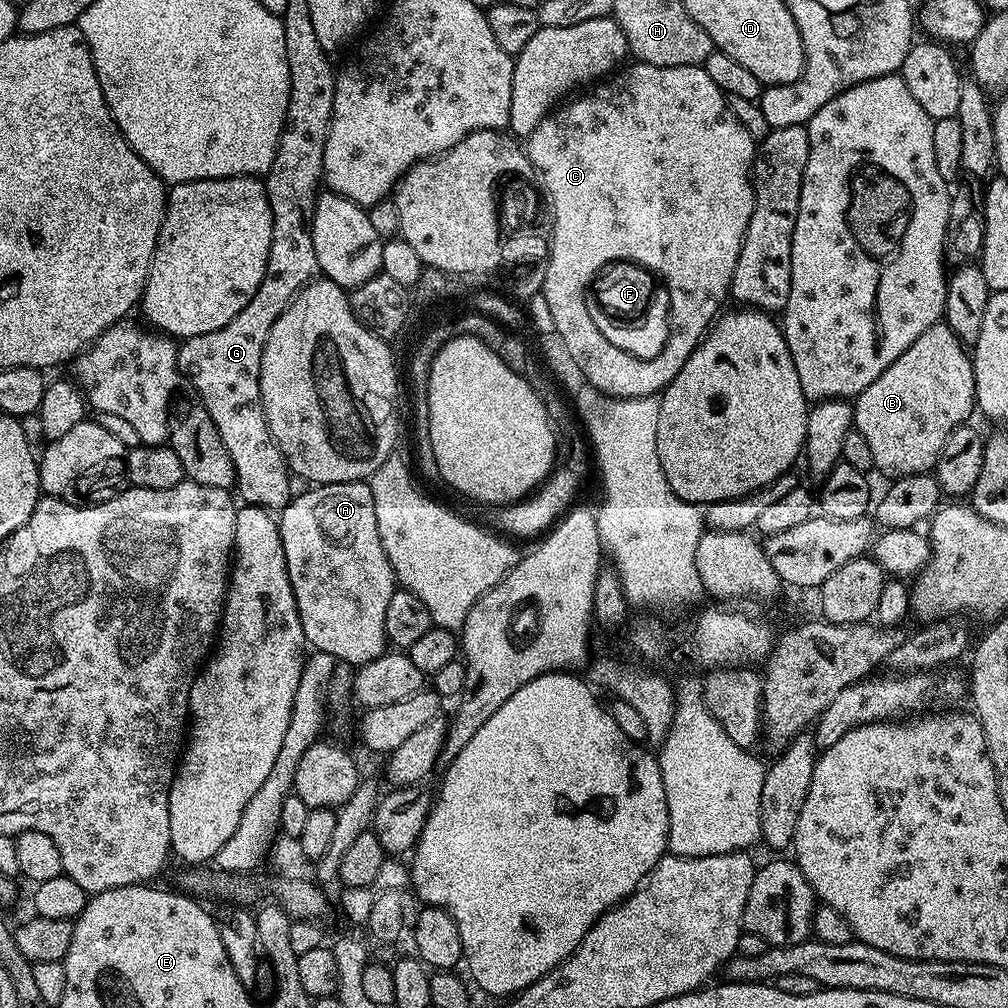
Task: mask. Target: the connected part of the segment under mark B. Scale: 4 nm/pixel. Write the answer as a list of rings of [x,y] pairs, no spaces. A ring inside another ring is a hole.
[[[943,322],[931,324],[862,394],[855,397],[852,409],[852,422],[855,431],[866,438],[870,451],[876,463],[875,471],[881,472],[887,478],[909,476],[910,474],[931,473],[936,467],[938,458],[946,446],[946,438],[955,428],[961,427],[964,420],[976,408],[976,391],[974,390],[974,370],[969,349],[950,330],[950,326]]]

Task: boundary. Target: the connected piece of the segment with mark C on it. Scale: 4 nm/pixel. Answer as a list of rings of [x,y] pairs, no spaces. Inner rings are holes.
[[[639,62],[630,64],[621,67],[611,78],[597,83],[593,87],[597,87],[593,92],[588,92],[585,96],[578,97],[577,100],[569,99],[567,102],[561,103],[559,107],[549,112],[543,122],[526,138],[528,161],[532,164],[532,171],[540,177],[544,199],[550,209],[550,247],[548,262],[542,268],[542,272],[544,272],[542,295],[550,305],[554,326],[558,330],[558,334],[562,334],[562,342],[566,342],[566,350],[570,350],[574,362],[578,362],[585,381],[591,384],[597,393],[608,398],[638,398],[639,396],[655,396],[663,393],[678,374],[678,370],[682,370],[682,366],[686,366],[690,354],[704,339],[717,319],[718,313],[725,307],[725,305],[723,306],[724,299],[726,301],[729,299],[734,278],[734,266],[738,266],[738,254],[742,250],[746,226],[750,222],[750,214],[754,210],[754,198],[756,197],[752,193],[750,173],[752,160],[756,157],[757,141],[753,140],[750,134],[746,134],[746,126],[742,126],[742,122],[738,122],[738,118],[734,118],[728,105],[728,97],[724,95],[722,89],[714,86],[714,81],[711,80],[710,74],[706,74],[704,67],[699,64],[690,66],[650,66]],[[692,212],[700,212],[701,218],[704,219],[704,225],[701,228]],[[613,262],[639,264],[640,267],[647,268],[649,272],[659,277],[668,287],[670,323],[666,346],[662,346],[662,354],[654,354],[654,358],[649,360],[639,360],[626,354],[626,350],[618,350],[618,346],[614,346],[614,342],[609,342],[602,334],[602,330],[598,330],[594,326],[594,322],[586,310],[584,293],[588,291],[588,286],[592,283],[593,275]]]

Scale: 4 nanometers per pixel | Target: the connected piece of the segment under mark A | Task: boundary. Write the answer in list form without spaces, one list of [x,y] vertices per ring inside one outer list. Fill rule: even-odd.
[[[355,480],[345,484],[321,484],[309,487],[307,490],[309,492],[304,492],[301,496],[299,494],[293,495],[278,516],[282,550],[286,554],[286,570],[290,578],[290,586],[294,590],[294,602],[298,610],[298,618],[302,622],[302,634],[309,649],[330,654],[344,666],[361,666],[374,661],[384,654],[389,647],[386,638],[386,606],[390,606],[390,598],[398,590],[396,575],[392,573],[392,567],[386,558],[386,550],[382,546],[382,538],[378,534],[378,518],[374,514],[372,486],[371,483]]]

